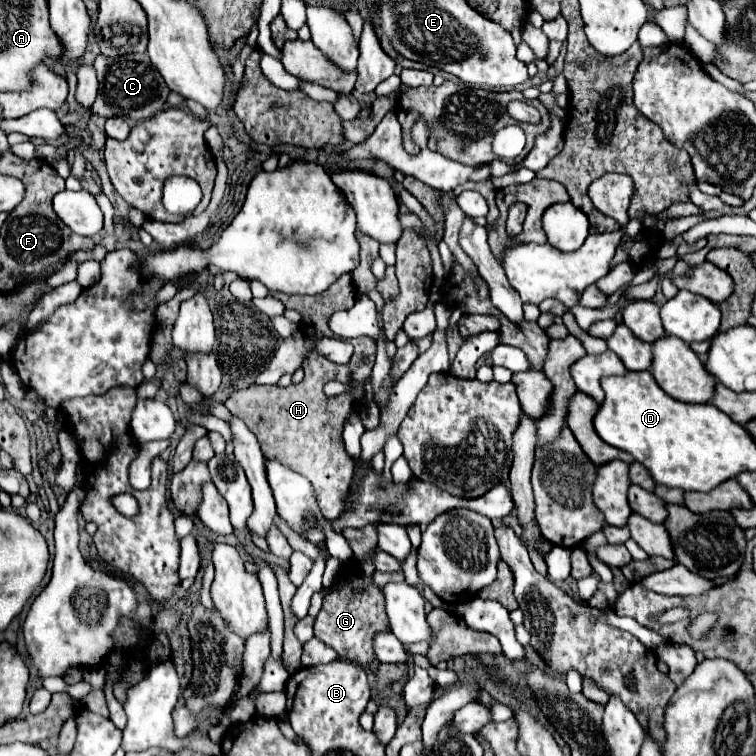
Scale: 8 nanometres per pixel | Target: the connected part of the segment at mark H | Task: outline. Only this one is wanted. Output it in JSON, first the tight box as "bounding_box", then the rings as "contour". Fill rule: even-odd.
{"bounding_box":[224,336,376,520],"contour":[[[362,336],[362,338],[352,338],[352,346],[354,346],[354,356],[352,356],[352,362],[348,362],[348,364],[344,364],[344,366],[338,366],[338,364],[334,364],[334,362],[328,362],[328,360],[326,360],[326,358],[322,358],[322,355],[318,355],[318,353],[312,352],[312,354],[310,354],[310,356],[308,356],[308,358],[306,358],[306,360],[304,360],[304,362],[303,362],[302,367],[304,370],[305,377],[300,384],[291,385],[286,388],[280,388],[277,385],[253,384],[245,390],[240,390],[238,392],[234,392],[228,398],[228,400],[226,400],[226,402],[224,402],[224,404],[226,404],[226,408],[228,408],[228,410],[230,410],[230,412],[232,412],[232,414],[234,414],[234,416],[238,416],[238,418],[240,418],[240,420],[244,420],[244,424],[246,424],[246,426],[248,426],[248,428],[250,428],[250,430],[252,430],[252,432],[254,432],[254,434],[256,434],[256,438],[258,438],[258,442],[260,442],[260,448],[262,448],[262,452],[264,452],[264,456],[266,456],[266,458],[268,458],[268,460],[272,460],[272,458],[276,458],[276,460],[280,460],[280,462],[282,462],[282,464],[284,464],[284,466],[286,466],[286,468],[290,468],[290,470],[294,470],[294,472],[298,472],[298,474],[302,474],[302,476],[304,476],[304,478],[308,478],[308,480],[310,480],[310,484],[312,484],[312,486],[314,486],[314,494],[316,494],[316,500],[318,500],[318,506],[320,506],[320,512],[322,512],[322,516],[324,516],[324,518],[326,518],[326,520],[334,520],[334,518],[338,518],[338,516],[340,516],[340,512],[342,512],[342,496],[346,496],[346,492],[348,492],[348,488],[350,488],[350,482],[352,482],[352,476],[354,476],[354,460],[352,460],[352,458],[350,458],[350,456],[348,456],[348,454],[346,454],[344,442],[342,442],[342,430],[344,430],[344,422],[346,422],[346,420],[348,420],[348,418],[350,418],[350,414],[352,414],[352,412],[354,412],[354,402],[356,402],[356,400],[354,400],[354,396],[352,396],[352,392],[350,392],[350,390],[352,390],[352,388],[356,388],[356,386],[358,386],[358,384],[362,384],[362,382],[366,382],[366,380],[368,380],[368,378],[370,378],[370,372],[372,372],[372,366],[374,366],[374,362],[372,362],[372,354],[374,354],[374,358],[376,358],[376,340],[372,340],[372,338],[366,338],[366,336]],[[330,380],[338,380],[338,382],[342,382],[342,384],[348,384],[348,386],[350,386],[350,390],[348,390],[348,392],[344,392],[344,394],[340,394],[340,396],[334,396],[334,398],[330,398],[330,396],[326,396],[326,394],[324,394],[324,384],[326,384],[326,382],[330,382]],[[270,410],[274,410],[274,412],[276,412],[276,414],[274,414],[274,416],[270,416],[270,414],[268,414],[268,412],[270,412]]]}

